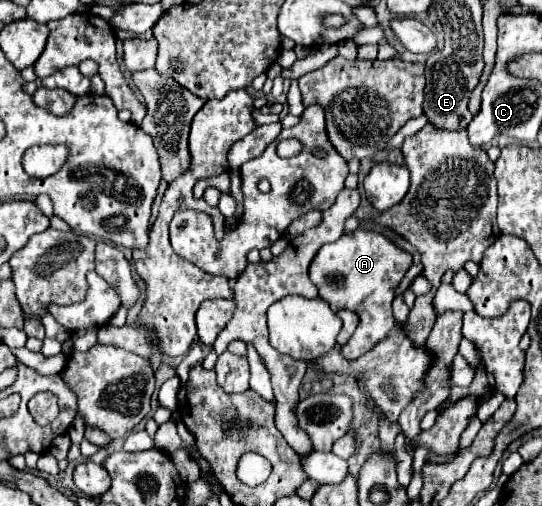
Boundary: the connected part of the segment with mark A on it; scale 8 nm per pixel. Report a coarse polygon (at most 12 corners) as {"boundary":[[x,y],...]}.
{"boundary":[[363,227],[323,245],[309,279],[359,315],[357,359],[395,327],[411,253]]}

